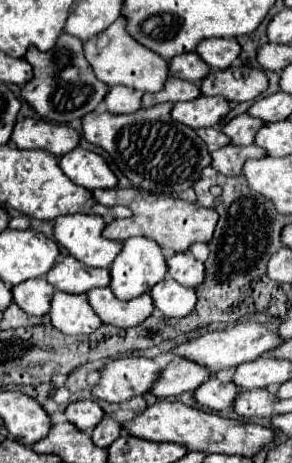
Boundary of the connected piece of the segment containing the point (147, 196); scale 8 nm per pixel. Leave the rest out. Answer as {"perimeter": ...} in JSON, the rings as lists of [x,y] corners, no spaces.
{"perimeter":[[[95,189],[93,197],[97,203],[101,205],[127,205],[133,211],[133,217],[129,219],[115,219],[111,221],[103,235],[107,239],[115,239],[115,241],[125,241],[129,237],[135,235],[143,235],[149,239],[155,239],[165,251],[187,251],[189,245],[201,241],[201,243],[209,243],[213,239],[213,231],[217,225],[217,211],[211,207],[199,207],[195,203],[183,201],[183,199],[175,199],[175,197],[167,197],[167,195],[153,195],[149,191],[143,189]]]}

